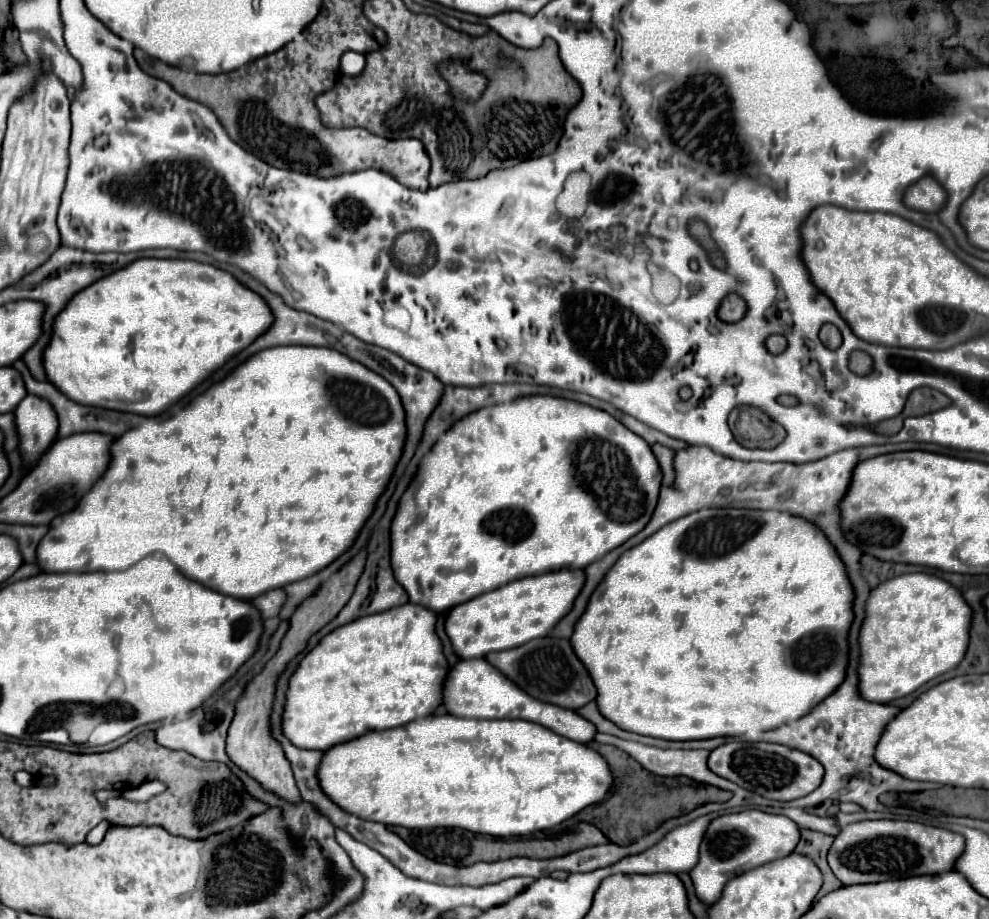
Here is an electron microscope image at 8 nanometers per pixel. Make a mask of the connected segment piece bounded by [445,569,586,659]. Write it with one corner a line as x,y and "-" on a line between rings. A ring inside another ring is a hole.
562,569
506,583
500,589
478,595
451,608
447,612
445,631
452,639
454,651
462,659
486,657
486,653
492,651
514,649
526,641
546,637
556,623
572,611
584,581
586,573
582,569

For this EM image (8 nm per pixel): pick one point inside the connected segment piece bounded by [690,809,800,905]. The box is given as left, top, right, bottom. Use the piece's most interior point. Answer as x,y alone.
734,844

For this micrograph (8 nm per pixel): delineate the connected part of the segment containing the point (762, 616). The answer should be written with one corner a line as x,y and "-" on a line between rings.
700,509
680,517
678,521
672,521
670,525
664,525
658,533
628,549
616,561
616,565
606,573
602,583
592,593
584,615
574,627
570,643
590,671
590,677
598,689
596,703
600,713
620,729
670,741
736,737
756,731
770,731
796,721
842,685
846,679
850,653
848,633
854,621
854,613
850,613
850,601
854,601
854,589
850,589
846,565
842,565
840,557
834,553
834,545
826,541
824,533
816,529
816,525
810,525
810,521
804,517
762,509

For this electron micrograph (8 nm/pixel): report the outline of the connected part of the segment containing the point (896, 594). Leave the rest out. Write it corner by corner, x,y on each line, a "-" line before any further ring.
908,573
884,581
876,589
872,589
866,601
866,621
860,629
860,693
868,701
888,703
908,693
914,693
918,687
928,683
930,679
944,675
958,667
964,659
970,643
970,627
972,627
972,609
964,601
962,593
950,585
948,581
928,575
928,573

